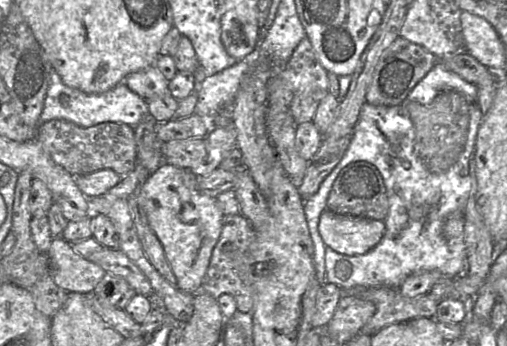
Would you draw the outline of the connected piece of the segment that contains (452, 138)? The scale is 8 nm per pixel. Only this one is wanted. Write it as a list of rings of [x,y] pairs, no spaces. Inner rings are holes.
[[[437,61],[437,63],[433,66],[433,68],[417,83],[417,85],[409,92],[408,96],[404,100],[403,103],[397,106],[374,106],[367,102],[361,107],[360,114],[358,120],[355,124],[353,135],[351,141],[343,154],[340,161],[335,165],[332,171],[325,177],[322,181],[317,192],[304,200],[304,215],[307,222],[307,227],[309,230],[309,234],[313,243],[313,263],[314,269],[316,273],[316,278],[321,285],[324,284],[335,284],[339,286],[344,292],[353,292],[355,290],[367,289],[375,286],[388,286],[392,288],[399,288],[404,280],[411,274],[415,272],[424,272],[424,271],[438,271],[442,274],[443,277],[448,278],[456,278],[461,274],[465,274],[466,269],[466,255],[465,249],[462,252],[457,252],[452,250],[452,246],[449,246],[446,240],[443,237],[442,228],[443,223],[446,217],[454,212],[454,211],[464,211],[465,206],[468,199],[468,193],[471,187],[471,177],[469,172],[469,161],[474,152],[475,142],[476,142],[476,134],[483,120],[483,114],[481,112],[479,101],[478,101],[478,87],[470,82],[467,82],[463,78],[461,78],[458,74],[448,70],[446,66]],[[353,161],[367,161],[373,164],[378,171],[380,172],[388,197],[388,214],[386,218],[383,220],[385,224],[385,232],[382,239],[379,241],[377,245],[375,245],[368,252],[361,255],[344,255],[335,252],[329,247],[326,247],[320,234],[318,231],[318,223],[321,213],[327,209],[326,202],[329,195],[329,192],[332,188],[332,184],[336,179],[339,172],[350,162]]]

